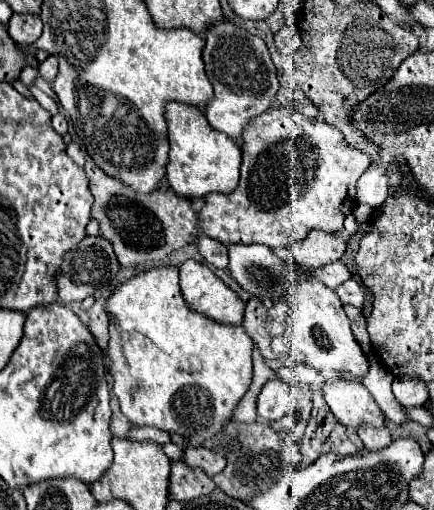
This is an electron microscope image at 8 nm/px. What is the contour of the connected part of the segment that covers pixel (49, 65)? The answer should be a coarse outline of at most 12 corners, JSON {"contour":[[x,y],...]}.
{"contour":[[54,57],[38,67],[44,79],[52,81],[58,73],[58,61]]}

